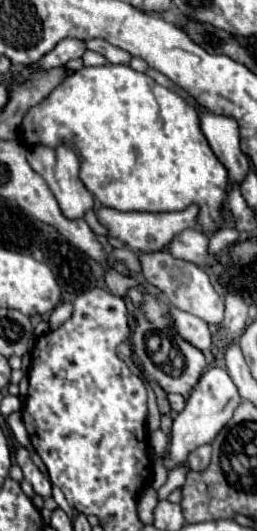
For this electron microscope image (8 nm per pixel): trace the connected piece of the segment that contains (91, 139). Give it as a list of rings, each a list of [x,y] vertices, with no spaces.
[[[100,65],[100,67],[82,67],[80,71],[74,71],[72,75],[68,75],[42,103],[30,107],[30,111],[24,115],[22,125],[18,129],[18,139],[26,145],[46,145],[46,147],[58,147],[58,145],[68,145],[70,149],[74,149],[80,157],[80,181],[84,183],[84,187],[104,205],[110,209],[118,209],[118,211],[152,211],[152,213],[164,213],[164,211],[182,211],[186,209],[190,203],[198,203],[200,205],[200,227],[202,231],[216,231],[220,227],[222,221],[222,205],[226,201],[226,185],[228,185],[228,173],[226,167],[216,159],[216,155],[212,153],[202,129],[200,129],[200,117],[196,107],[192,107],[184,97],[180,97],[176,91],[166,89],[162,85],[158,85],[152,77],[148,77],[146,73],[138,73],[128,65]]]

